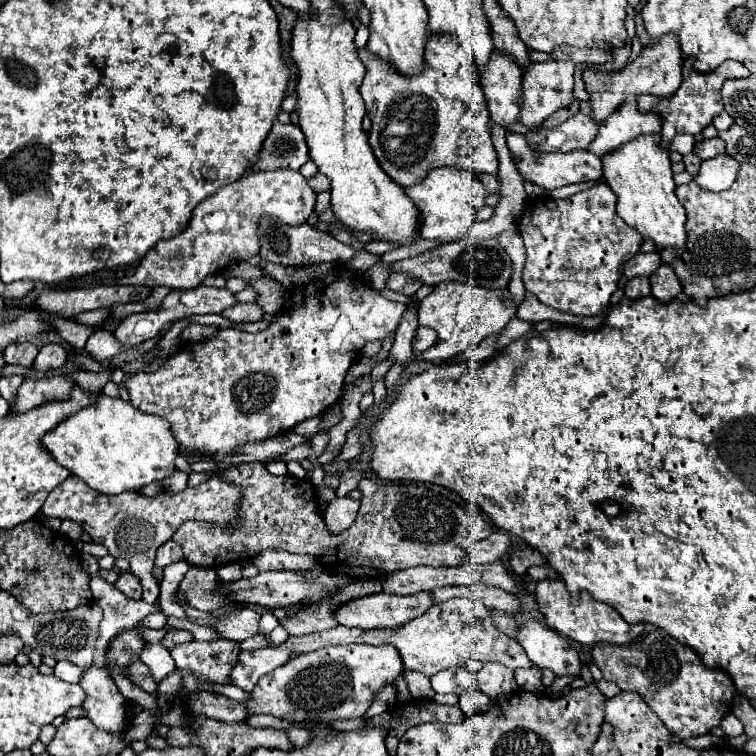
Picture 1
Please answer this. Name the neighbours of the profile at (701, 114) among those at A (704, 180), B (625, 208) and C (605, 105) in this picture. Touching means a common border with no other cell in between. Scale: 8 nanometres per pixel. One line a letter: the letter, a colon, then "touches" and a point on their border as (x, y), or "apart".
A: apart
B: touches (660, 145)
C: touches (672, 94)

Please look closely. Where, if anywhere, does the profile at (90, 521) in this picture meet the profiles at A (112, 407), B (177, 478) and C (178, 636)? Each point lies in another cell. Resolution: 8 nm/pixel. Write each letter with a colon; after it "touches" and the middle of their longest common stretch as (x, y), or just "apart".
A: touches (101, 491)
B: touches (175, 493)
C: apart

